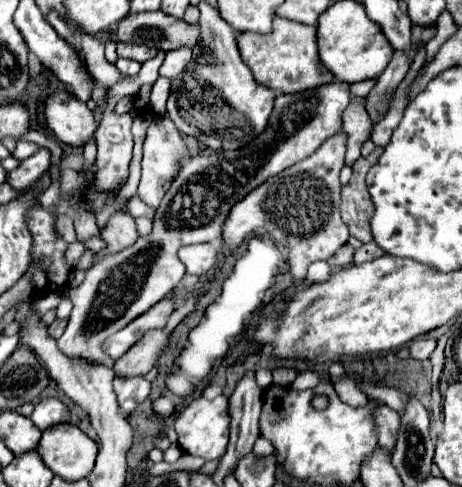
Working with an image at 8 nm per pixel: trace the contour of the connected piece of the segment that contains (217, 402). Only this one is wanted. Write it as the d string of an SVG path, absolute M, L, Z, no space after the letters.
M216 396L214 400L196 398L182 412L176 414L178 446L182 452L190 456L200 456L204 460L220 460L228 446L230 436L230 412L228 412L228 396Z

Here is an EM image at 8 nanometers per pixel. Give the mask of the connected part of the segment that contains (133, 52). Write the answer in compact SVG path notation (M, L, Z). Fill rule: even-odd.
M116 44L116 48L118 48L118 56L136 60L140 64L156 56L156 48L148 48L148 46L140 46L140 44Z

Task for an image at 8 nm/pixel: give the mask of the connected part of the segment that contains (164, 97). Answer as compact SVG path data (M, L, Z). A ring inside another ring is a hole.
M159 76L156 82L152 85L150 95L150 110L159 115L164 116L166 113L166 103L170 95L171 84L166 77Z

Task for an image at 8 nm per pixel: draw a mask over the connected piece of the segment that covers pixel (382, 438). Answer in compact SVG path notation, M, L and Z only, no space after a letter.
M380 404L376 408L376 424L378 424L378 444L390 456L392 446L396 446L400 416L394 410L390 410L386 404Z

